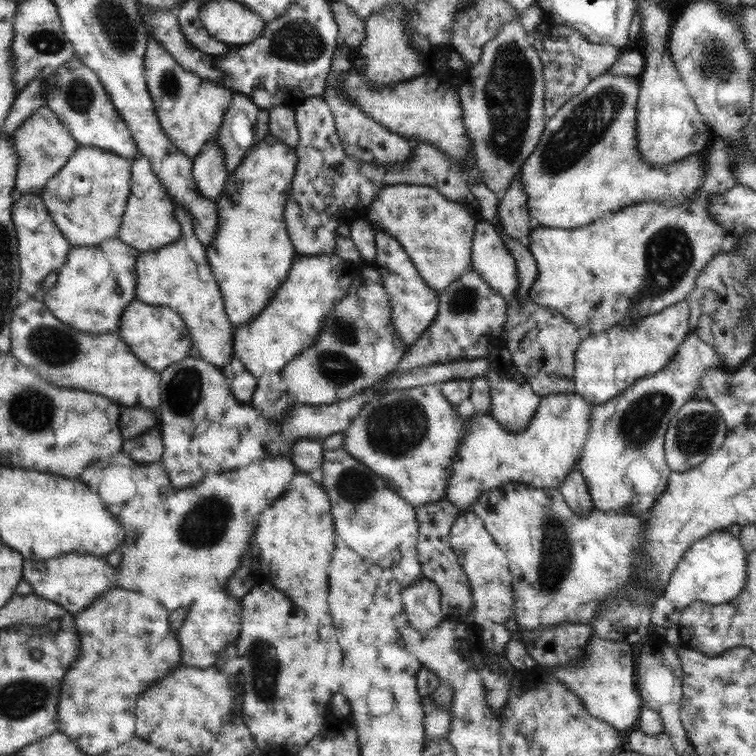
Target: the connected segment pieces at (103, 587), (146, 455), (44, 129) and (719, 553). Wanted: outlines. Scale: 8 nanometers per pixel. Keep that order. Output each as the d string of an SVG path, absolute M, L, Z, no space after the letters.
M80 552L62 553L58 557L47 559L24 559L23 579L30 584L34 593L46 600L65 608L76 615L88 608L107 590L117 586L117 572L105 558Z
M159 427L145 431L133 439L123 439L121 452L136 463L160 462L163 454L163 443Z
M44 104L30 118L27 118L12 136L13 145L19 156L19 165L15 178L15 192L41 196L48 181L60 172L65 162L78 147L76 139L70 134L68 127L62 124L52 109Z
M716 530L699 538L684 553L674 569L661 597L653 602L651 621L656 626L678 624L683 610L693 602L708 602L709 605L729 602L739 596L747 579L747 552L740 539L728 530Z

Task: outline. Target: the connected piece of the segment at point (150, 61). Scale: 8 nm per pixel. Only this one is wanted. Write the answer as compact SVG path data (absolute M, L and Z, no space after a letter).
M147 37L143 65L148 92L163 131L182 154L188 158L196 158L219 132L233 91L216 81L200 78L184 70L154 37Z

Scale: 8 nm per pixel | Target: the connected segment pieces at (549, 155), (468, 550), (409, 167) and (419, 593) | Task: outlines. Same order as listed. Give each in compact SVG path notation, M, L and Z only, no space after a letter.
M606 71L593 78L580 94L561 106L556 114L546 118L542 136L521 168L524 192L528 195L527 207L535 226L578 229L627 206L650 201L673 206L693 198L699 192L705 173L707 149L661 167L647 163L641 157L636 130L639 88L638 77Z
M470 510L460 511L450 531L450 546L466 573L475 610L496 624L505 624L514 614L512 575L506 553L485 529L481 518Z
M323 97L307 98L294 106L294 109L299 143L295 146L297 163L290 194L284 207L284 223L286 223L286 232L289 232L289 238L297 256L335 253L337 229L344 223L349 224L351 221L362 217L376 198L377 191L383 186L390 186L393 183L412 183L418 186L426 185L433 189L440 189L440 192L448 200L466 205L473 217L480 217L480 206L468 188L469 183L466 181L464 166L457 164L451 156L448 156L445 152L440 152L435 146L418 141L413 143L413 153L409 160L374 166L369 162L350 158L344 152L337 135L333 114Z
M422 578L403 589L401 601L410 626L426 634L446 618L441 607L438 585Z

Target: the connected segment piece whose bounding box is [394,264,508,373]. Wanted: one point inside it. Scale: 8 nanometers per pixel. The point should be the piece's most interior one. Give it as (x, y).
(470, 322)

